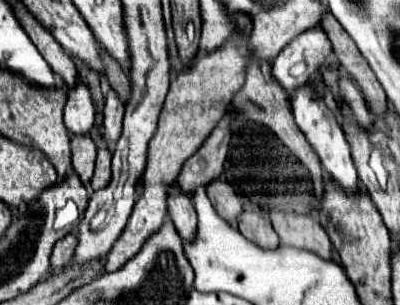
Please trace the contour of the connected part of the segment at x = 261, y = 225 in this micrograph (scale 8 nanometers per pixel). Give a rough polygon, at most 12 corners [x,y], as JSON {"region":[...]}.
{"region":[[243,211],[237,229],[259,247],[273,249],[279,237],[259,213]]}

